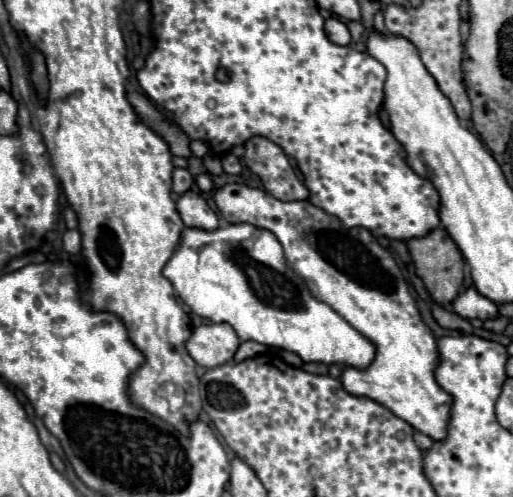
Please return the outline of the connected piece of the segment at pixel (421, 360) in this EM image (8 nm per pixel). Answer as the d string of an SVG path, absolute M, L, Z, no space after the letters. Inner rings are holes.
M225 184L215 192L215 204L221 212L221 216L231 222L249 222L257 228L265 228L275 234L275 238L281 242L285 252L285 262L293 268L293 272L307 284L311 294L329 304L339 316L343 316L359 334L363 334L367 340L375 344L375 358L373 362L359 370L355 366L343 366L341 372L341 384L349 394L355 396L367 396L385 408L389 408L393 414L409 422L415 430L427 434L433 440L443 440L447 434L447 420L449 420L449 408L451 408L451 396L439 388L435 382L433 370L439 362L437 356L437 344L431 334L431 330L425 326L425 322L419 316L419 310L415 306L415 300L411 298L407 284L403 280L403 274L393 260L393 256L377 244L377 240L371 236L365 228L351 228L343 230L339 220L321 208L315 208L307 200L303 202L281 202L259 188L249 188L245 184Z

